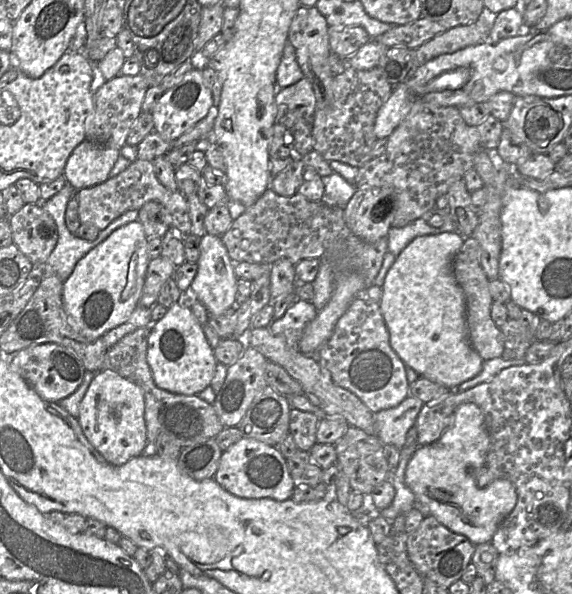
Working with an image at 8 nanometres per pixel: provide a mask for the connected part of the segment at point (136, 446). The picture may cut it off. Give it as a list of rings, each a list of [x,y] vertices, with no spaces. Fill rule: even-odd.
[[[112,371],[95,374],[79,405],[78,422],[89,443],[112,465],[121,465],[142,455],[148,443],[143,390]]]

